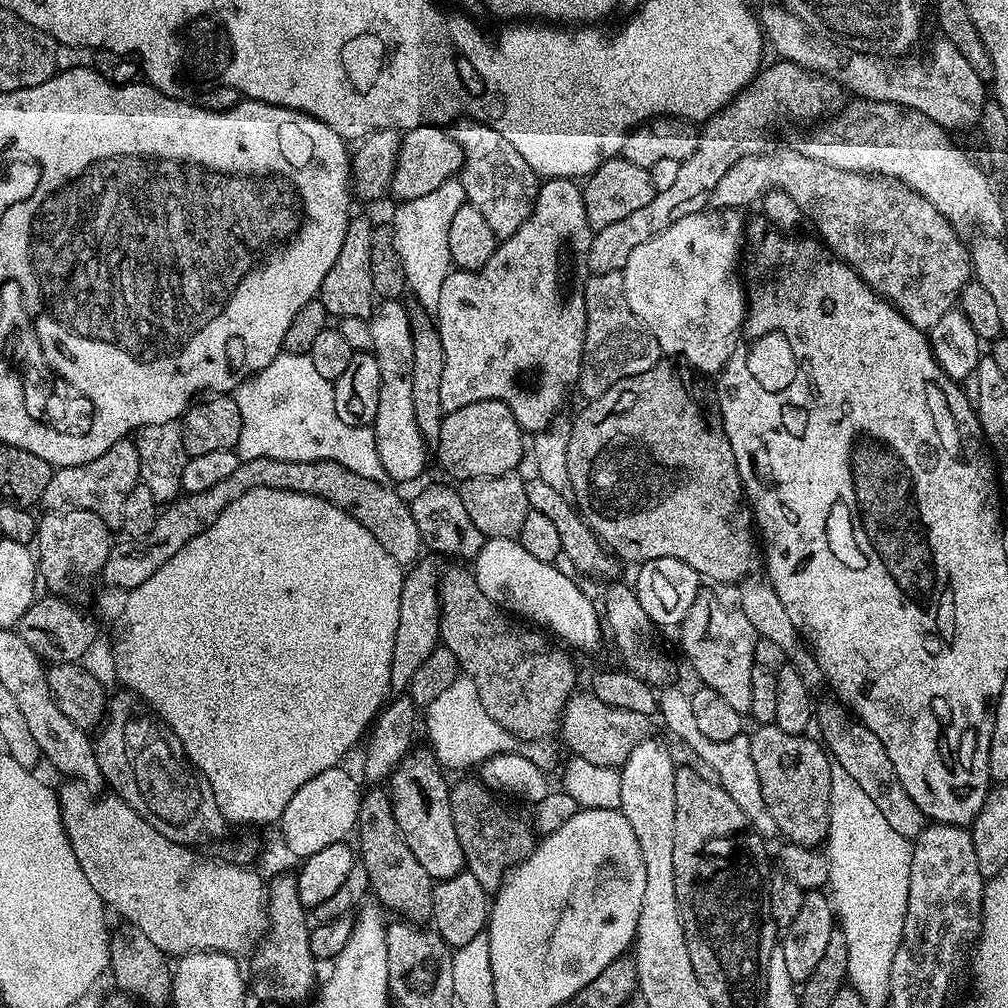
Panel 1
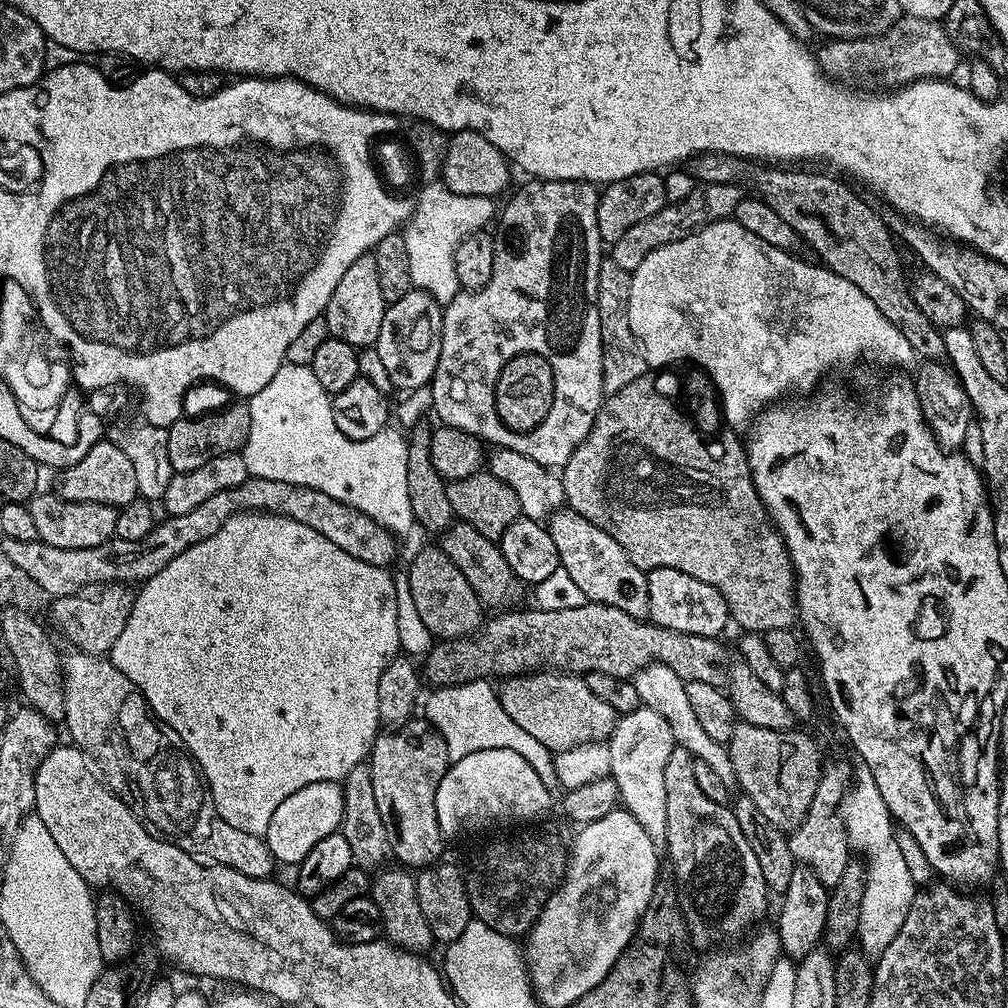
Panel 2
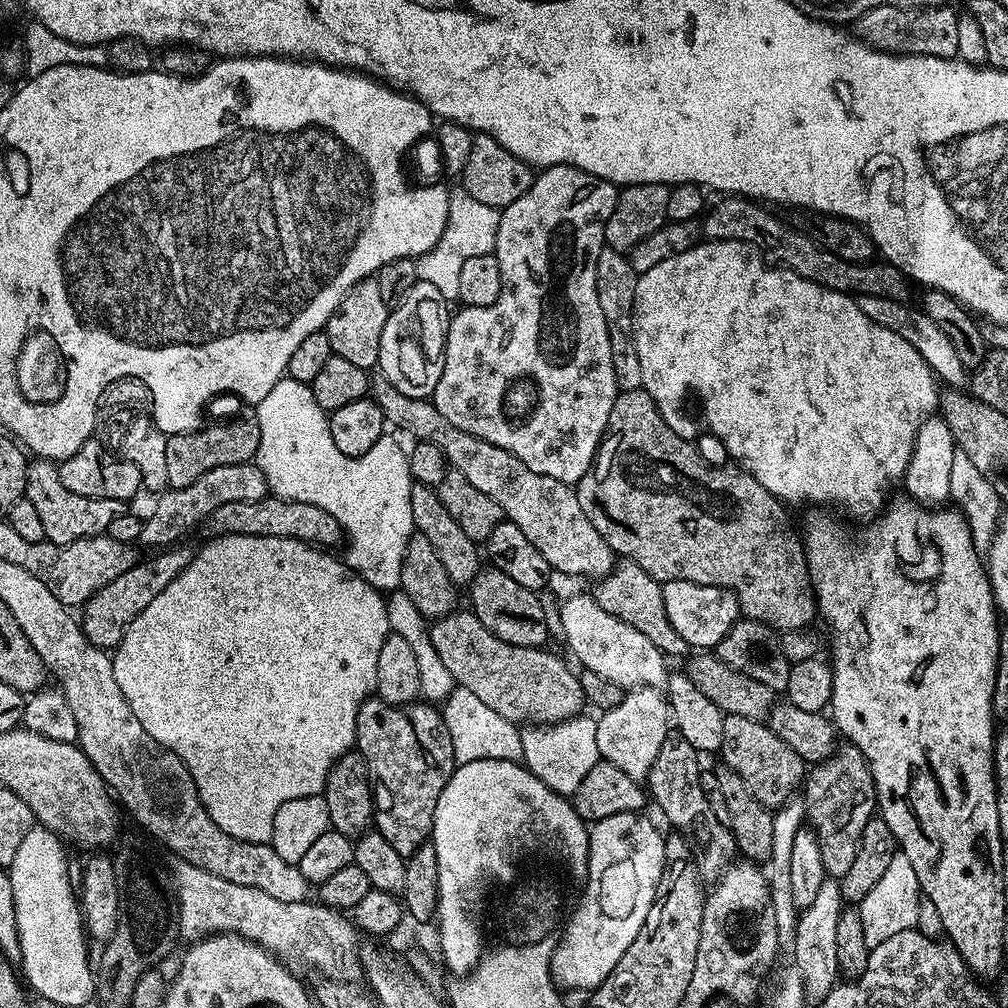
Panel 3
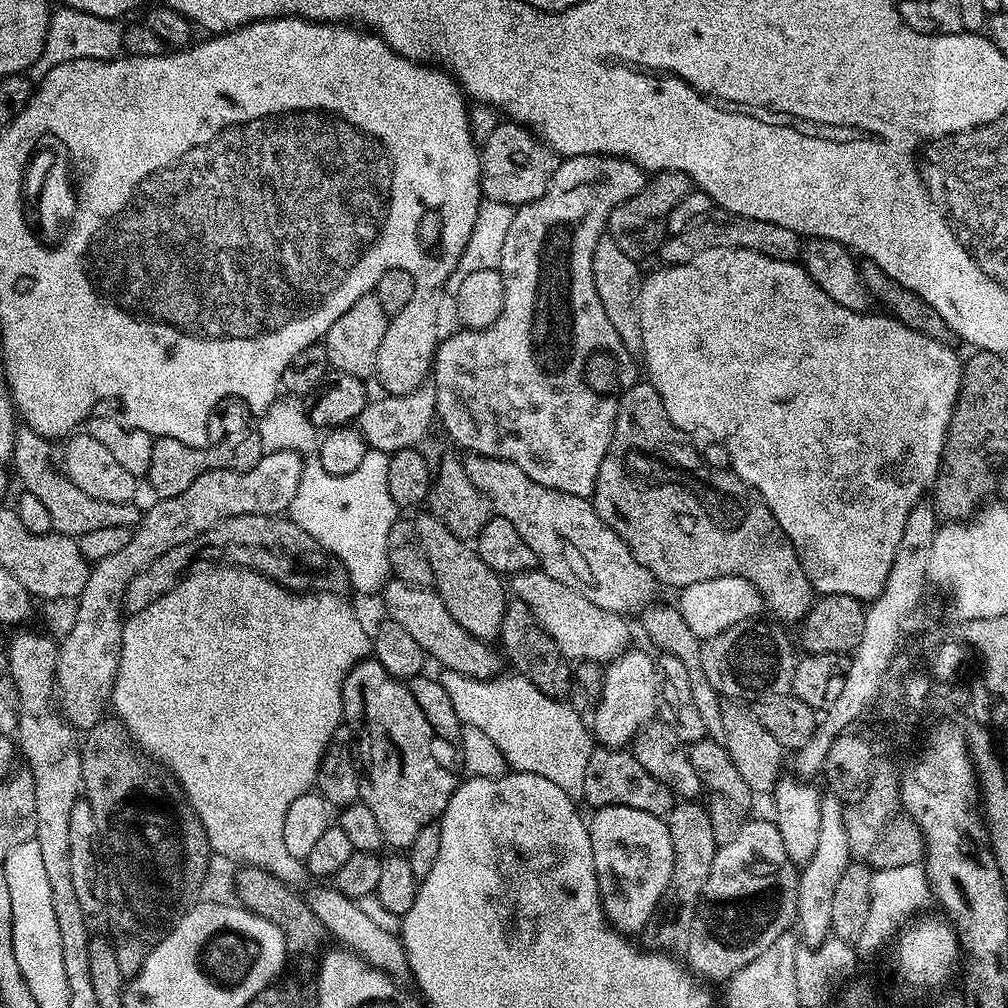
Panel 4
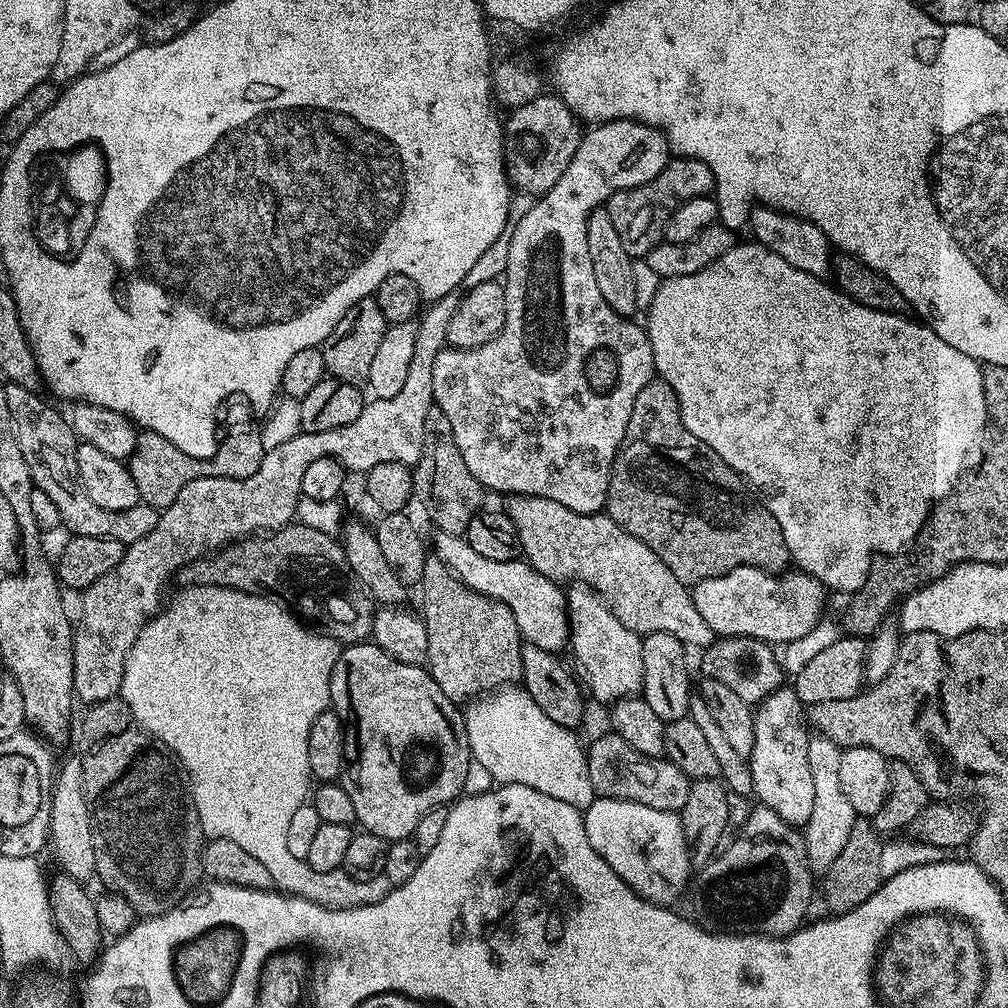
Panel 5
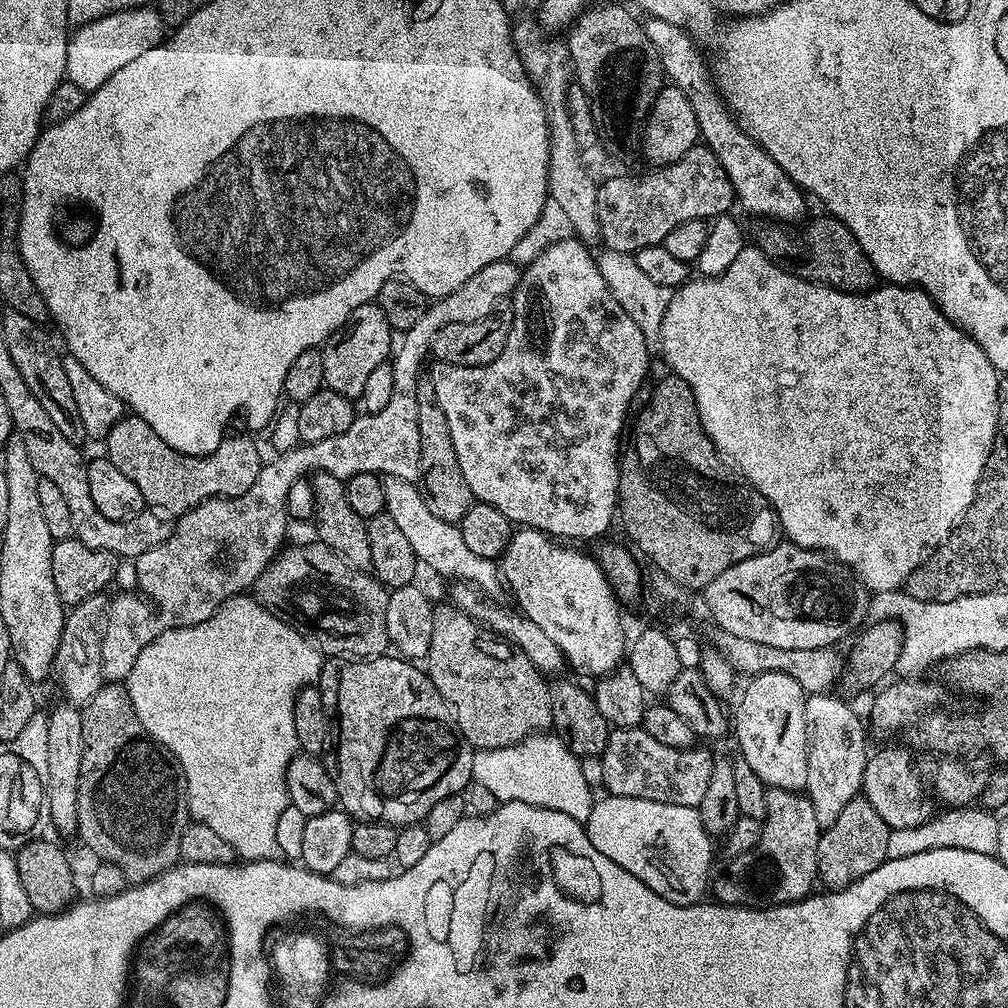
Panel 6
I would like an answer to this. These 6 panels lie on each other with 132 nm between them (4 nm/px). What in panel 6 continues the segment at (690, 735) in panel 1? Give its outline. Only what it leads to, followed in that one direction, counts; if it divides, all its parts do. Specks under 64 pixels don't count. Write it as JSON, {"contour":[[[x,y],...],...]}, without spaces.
{"contour":[[[385,476],[383,482],[384,493],[386,494],[384,511],[397,523],[402,534],[413,547],[417,561],[421,565],[426,564],[436,573],[448,578],[452,577],[450,579],[455,581],[469,583],[473,587],[479,588],[485,595],[498,595],[496,593],[499,592],[500,588],[502,590],[502,574],[499,565],[495,561],[471,553],[467,549],[466,542],[463,541],[459,525],[445,522],[442,518],[430,514],[424,496],[413,481],[406,478]]]}

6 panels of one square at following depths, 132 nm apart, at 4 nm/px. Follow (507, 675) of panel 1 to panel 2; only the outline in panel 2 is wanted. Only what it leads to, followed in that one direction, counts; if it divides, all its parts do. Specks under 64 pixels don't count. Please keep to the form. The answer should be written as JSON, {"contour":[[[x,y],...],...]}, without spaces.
{"contour":[[[443,547],[424,548],[407,565],[411,593],[414,594],[415,608],[419,617],[426,622],[426,627],[433,637],[440,640],[458,639],[473,635],[481,627],[486,616],[486,609],[480,603],[478,594],[474,594],[470,582],[466,582],[466,574],[450,562]]]}

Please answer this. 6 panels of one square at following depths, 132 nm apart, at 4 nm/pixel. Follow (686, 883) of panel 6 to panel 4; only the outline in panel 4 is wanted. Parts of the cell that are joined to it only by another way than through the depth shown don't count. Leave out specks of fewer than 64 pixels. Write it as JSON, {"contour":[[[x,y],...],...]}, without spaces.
{"contour":[[[606,806],[591,813],[588,833],[594,850],[594,870],[600,883],[600,897],[608,923],[618,932],[633,934],[649,927],[650,921],[661,907],[660,899],[669,891],[674,870],[674,846],[670,846],[670,830],[661,817],[646,810],[634,810],[630,806]]]}

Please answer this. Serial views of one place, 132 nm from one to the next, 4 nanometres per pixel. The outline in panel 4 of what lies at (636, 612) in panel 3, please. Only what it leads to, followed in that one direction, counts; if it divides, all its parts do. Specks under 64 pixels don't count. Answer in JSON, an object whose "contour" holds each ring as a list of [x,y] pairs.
{"contour":[[[653,602],[639,613],[638,621],[644,627],[644,632],[648,635],[648,640],[656,648],[661,648],[661,653],[679,658],[682,666],[686,666],[686,670],[690,674],[690,690],[694,693],[694,702],[698,706],[704,731],[709,737],[723,737],[722,730],[722,697],[718,690],[714,690],[714,685],[706,678],[706,669],[702,666],[702,650],[700,649],[701,641],[694,634],[694,630],[690,630],[690,626],[686,626],[686,618],[682,618],[679,607],[668,604],[660,604],[661,602]]]}

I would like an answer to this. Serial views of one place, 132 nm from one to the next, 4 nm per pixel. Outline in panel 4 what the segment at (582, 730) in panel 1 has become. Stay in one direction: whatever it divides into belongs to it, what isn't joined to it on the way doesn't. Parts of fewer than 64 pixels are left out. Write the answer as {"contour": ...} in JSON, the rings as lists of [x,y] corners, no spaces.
{"contour":[[[392,578],[384,585],[383,596],[384,608],[388,611],[387,619],[402,626],[402,630],[407,630],[414,637],[414,642],[422,646],[425,654],[431,659],[433,656],[440,663],[441,669],[457,671],[458,674],[473,676],[474,679],[489,680],[501,675],[501,653],[489,641],[474,638],[462,626],[458,626],[458,622],[454,622],[446,610],[440,595],[431,587],[407,584]]]}

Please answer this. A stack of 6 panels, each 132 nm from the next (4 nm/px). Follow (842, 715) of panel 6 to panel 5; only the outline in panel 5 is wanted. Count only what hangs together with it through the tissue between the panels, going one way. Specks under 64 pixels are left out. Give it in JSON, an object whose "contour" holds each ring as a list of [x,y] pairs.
{"contour":[[[819,734],[813,735],[808,742],[810,775],[814,777],[814,811],[810,813],[808,823],[803,825],[802,831],[808,861],[816,874],[826,874],[830,866],[834,866],[834,858],[842,854],[842,846],[846,846],[846,838],[850,838],[850,830],[854,830],[858,819],[854,806],[850,806],[850,798],[846,798],[846,793],[842,790],[842,781],[838,775],[842,763],[841,751],[830,738]]]}

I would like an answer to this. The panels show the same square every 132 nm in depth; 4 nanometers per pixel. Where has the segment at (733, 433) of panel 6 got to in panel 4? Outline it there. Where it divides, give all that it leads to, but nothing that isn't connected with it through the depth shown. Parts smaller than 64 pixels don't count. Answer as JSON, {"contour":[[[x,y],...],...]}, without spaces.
{"contour":[[[711,248],[685,264],[660,266],[657,272],[649,276],[647,273],[640,286],[642,361],[648,367],[647,379],[654,390],[658,390],[662,406],[666,406],[666,414],[670,414],[670,422],[689,434],[695,434],[701,428],[724,443],[728,460],[732,463],[729,464],[731,471],[755,490],[766,506],[770,506],[778,526],[782,526],[786,538],[790,538],[798,554],[798,562],[802,562],[802,570],[806,570],[806,578],[810,578],[817,593],[826,596],[850,594],[861,602],[871,602],[882,594],[894,554],[898,554],[898,542],[902,542],[902,530],[906,530],[906,518],[910,518],[910,512],[935,485],[936,475],[942,467],[952,411],[956,409],[960,393],[962,371],[962,360],[945,341],[923,336],[887,314],[872,315],[838,306],[838,302],[829,298],[799,263],[775,260],[766,254],[741,248]]]}

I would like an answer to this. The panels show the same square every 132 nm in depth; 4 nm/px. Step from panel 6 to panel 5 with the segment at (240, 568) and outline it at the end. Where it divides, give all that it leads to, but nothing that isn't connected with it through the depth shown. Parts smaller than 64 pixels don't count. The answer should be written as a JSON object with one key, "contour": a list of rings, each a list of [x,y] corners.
{"contour":[[[449,294],[433,299],[429,304],[432,305],[423,309],[416,324],[414,358],[410,358],[406,386],[402,386],[394,398],[373,399],[365,403],[362,414],[358,414],[350,426],[321,432],[300,431],[290,438],[290,442],[267,449],[262,466],[258,466],[250,478],[203,476],[194,478],[194,482],[186,482],[178,498],[160,512],[158,526],[154,526],[146,538],[138,538],[138,542],[127,545],[122,562],[118,562],[110,574],[102,574],[98,582],[83,589],[80,620],[78,616],[72,633],[72,687],[75,695],[85,700],[85,705],[113,699],[119,693],[130,646],[134,646],[145,624],[160,611],[168,579],[170,582],[190,562],[219,552],[237,540],[293,523],[296,507],[302,499],[302,474],[306,474],[310,462],[318,458],[334,458],[349,473],[359,474],[367,474],[382,462],[409,466],[419,462],[426,414],[430,414],[434,406],[434,361],[447,345],[446,330],[450,318],[454,318],[454,310],[458,310],[460,296]]]}

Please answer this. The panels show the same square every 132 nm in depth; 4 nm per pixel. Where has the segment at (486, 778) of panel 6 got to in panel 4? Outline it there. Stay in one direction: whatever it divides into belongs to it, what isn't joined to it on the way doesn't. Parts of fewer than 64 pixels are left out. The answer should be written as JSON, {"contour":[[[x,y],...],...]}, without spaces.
{"contour":[[[443,669],[441,674],[439,675],[440,685],[446,690],[446,696],[450,699],[450,704],[454,709],[455,714],[457,714],[460,722],[462,724],[469,724],[473,728],[478,728],[483,731],[484,734],[500,750],[502,750],[502,754],[506,757],[509,767],[514,769],[515,771],[520,772],[528,772],[528,773],[536,773],[541,774],[544,778],[550,779],[550,782],[554,782],[556,786],[562,787],[569,797],[572,799],[578,800],[583,797],[585,790],[585,778],[586,778],[586,767],[587,763],[590,760],[590,754],[592,753],[592,749],[594,747],[594,738],[591,734],[591,729],[587,724],[587,721],[584,720],[580,716],[579,712],[575,710],[574,707],[568,704],[569,701],[559,697],[547,696],[546,694],[542,694],[540,690],[532,682],[526,679],[524,676],[519,674],[511,674],[512,676],[507,676],[507,674],[502,674],[498,677],[492,677],[489,680],[484,679],[474,679],[473,676],[468,676],[464,674],[458,674],[457,671],[450,671],[448,669]]]}

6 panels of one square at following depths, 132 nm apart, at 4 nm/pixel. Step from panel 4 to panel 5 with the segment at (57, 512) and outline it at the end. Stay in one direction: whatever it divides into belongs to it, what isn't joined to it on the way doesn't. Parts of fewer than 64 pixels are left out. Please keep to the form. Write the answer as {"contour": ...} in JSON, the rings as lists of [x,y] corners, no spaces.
{"contour":[[[11,382],[3,385],[6,390],[6,402],[10,405],[10,414],[14,414],[14,426],[18,430],[18,446],[22,446],[22,455],[26,458],[26,466],[30,466],[30,478],[35,488],[43,490],[58,506],[61,525],[73,536],[89,536],[90,538],[114,538],[118,542],[130,545],[138,542],[138,538],[146,538],[154,526],[158,526],[160,512],[154,506],[146,503],[130,506],[130,510],[102,510],[95,502],[90,502],[80,485],[80,479],[76,476],[76,445],[78,437],[72,431],[72,425],[64,420],[43,400],[39,391],[23,388],[20,384]]]}

